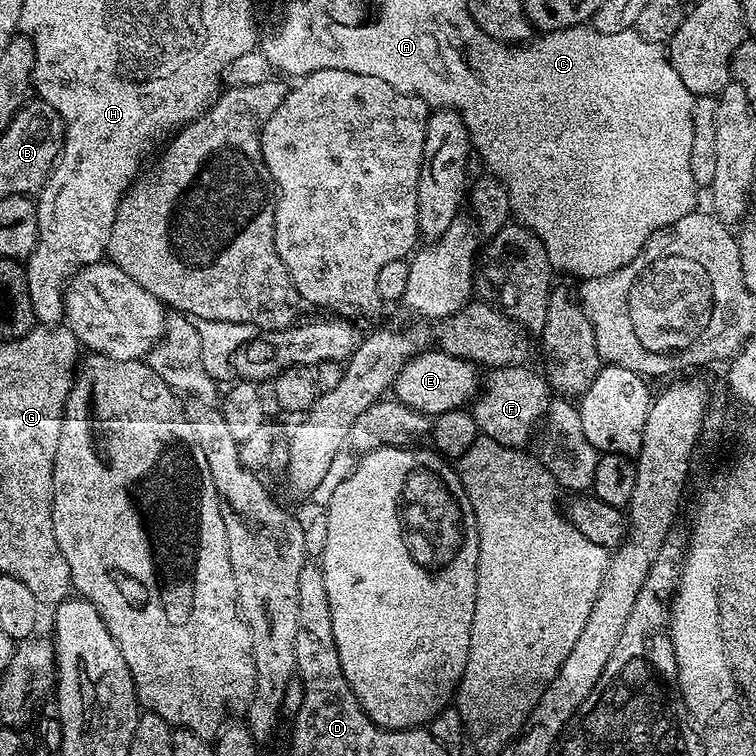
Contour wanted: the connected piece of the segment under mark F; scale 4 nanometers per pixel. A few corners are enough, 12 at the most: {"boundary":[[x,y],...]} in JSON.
{"boundary":[[524,364],[492,368],[470,404],[481,437],[523,449],[550,385]]}

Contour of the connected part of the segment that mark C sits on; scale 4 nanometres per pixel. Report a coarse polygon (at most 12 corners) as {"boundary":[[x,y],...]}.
{"boundary":[[634,30],[436,64],[553,269],[697,207],[694,92]]}

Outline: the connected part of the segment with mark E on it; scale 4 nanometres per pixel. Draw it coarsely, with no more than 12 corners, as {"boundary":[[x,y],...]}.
{"boundary":[[417,351],[395,399],[432,418],[478,392],[477,365]]}

